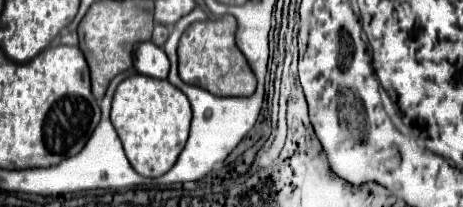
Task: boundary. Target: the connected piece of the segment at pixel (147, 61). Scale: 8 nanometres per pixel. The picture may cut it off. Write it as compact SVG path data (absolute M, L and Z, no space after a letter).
M140 42L136 48L136 70L140 74L160 78L164 80L170 70L170 62L160 46L154 46L152 42Z

